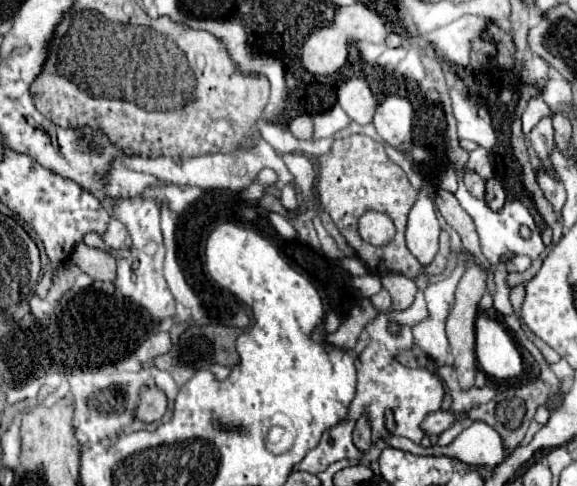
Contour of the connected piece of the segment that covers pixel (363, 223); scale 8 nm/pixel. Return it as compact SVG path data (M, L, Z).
M365 212L359 218L359 234L365 242L373 246L385 246L395 236L393 220L381 212Z

